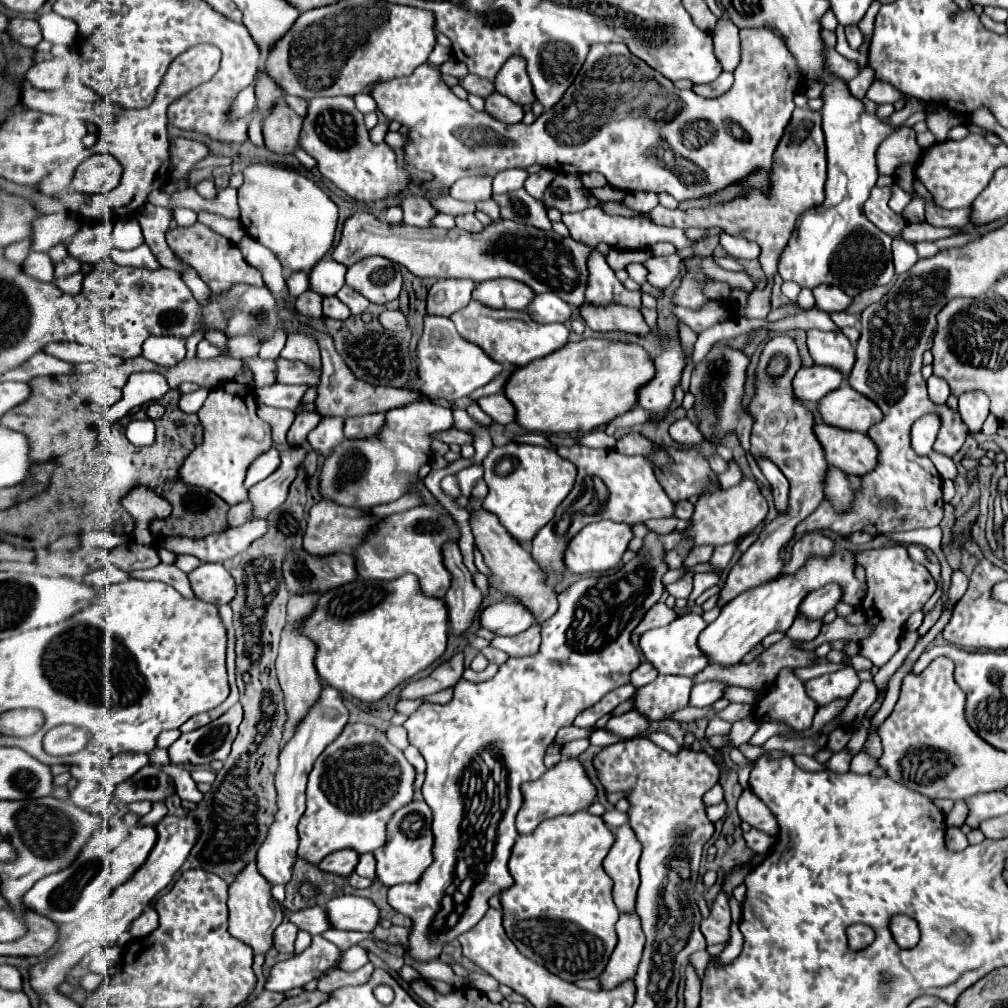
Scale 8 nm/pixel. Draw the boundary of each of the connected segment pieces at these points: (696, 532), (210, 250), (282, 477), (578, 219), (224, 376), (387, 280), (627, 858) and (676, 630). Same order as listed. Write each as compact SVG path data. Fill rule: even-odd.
M746 478L746 480L742 480L740 484L736 484L734 488L726 490L726 492L718 490L718 492L700 496L698 502L696 502L696 512L692 516L694 526L690 526L684 534L672 532L672 534L664 536L664 546L666 546L666 550L672 550L680 542L680 538L684 538L684 536L692 536L696 546L700 546L700 544L720 546L720 544L736 540L738 536L750 534L754 528L758 528L762 524L766 514L768 514L768 504L766 504L764 496L760 494L758 484L750 478Z
M198 221L188 228L169 229L165 239L171 250L202 276L202 280L208 284L208 288L212 292L224 292L236 282L246 282L255 287L262 287L264 284L260 272L242 258L240 250L234 246L234 242L230 242L222 234L216 234L214 230L210 230L208 226L204 226Z
M286 446L280 450L282 464L276 468L276 472L272 472L268 478L264 478L262 482L254 484L248 490L248 500L252 502L250 520L266 518L268 512L276 510L286 500L288 488L290 488L292 480L296 478L296 470L302 464L306 452L308 452L308 448L304 448L304 446L298 446L298 448Z
M586 208L582 212L574 212L574 214L562 214L562 222L568 226L570 236L578 242L584 242L588 246L596 246L598 242L606 242L608 246L616 248L616 250L648 250L650 246L658 244L658 242L670 242L674 244L678 250L696 244L696 240L690 240L686 236L684 230L680 228L668 228L668 226L656 226L646 218L624 218L624 216L610 216L606 214L602 208ZM632 244L644 244L644 246L636 246L632 248Z
M218 356L210 360L188 360L184 358L176 368L170 368L164 372L164 378L172 390L178 390L184 382L196 382L204 388L214 388L224 384L226 380L232 380L240 370L244 362L238 358Z
M368 256L348 268L346 284L366 296L372 304L386 304L398 298L402 276L390 260L382 256Z
M628 824L614 830L614 844L604 858L604 870L614 880L614 902L618 910L628 912L636 904L636 892L640 886L638 874L640 842Z
M684 614L678 620L674 620L668 626L662 628L654 628L648 630L642 638L640 638L640 648L644 658L654 664L654 668L660 674L680 674L680 676L690 676L694 678L698 672L702 672L710 662L706 658L706 654L700 650L698 646L698 636L700 632L706 628L708 624L704 622L704 618L700 614Z

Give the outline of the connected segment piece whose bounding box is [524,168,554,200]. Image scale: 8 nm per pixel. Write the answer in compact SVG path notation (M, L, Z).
M542 168L542 170L536 172L536 174L530 174L530 176L526 178L526 182L524 182L526 192L528 192L530 196L534 196L534 198L540 200L542 192L544 192L544 188L546 188L546 182L552 180L552 178L554 178L554 172L548 170L548 168Z

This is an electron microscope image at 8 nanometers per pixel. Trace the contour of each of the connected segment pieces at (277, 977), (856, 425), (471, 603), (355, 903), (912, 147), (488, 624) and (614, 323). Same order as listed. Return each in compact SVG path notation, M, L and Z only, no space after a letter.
M314 936L312 944L304 952L272 966L264 988L270 992L288 992L296 986L304 986L316 976L322 976L338 958L340 950L332 942Z
M848 384L840 386L836 392L828 392L828 396L818 402L818 412L826 424L856 432L866 432L880 420L876 404L866 396L860 396Z
M455 541L446 542L442 546L444 566L452 574L452 584L444 596L448 618L452 624L452 630L456 634L462 634L468 630L468 626L474 620L476 610L480 608L482 594L472 582L472 574L463 563L463 557L458 544Z
M338 896L326 904L334 928L374 932L380 920L380 908L362 896Z
M898 128L880 144L876 152L878 174L894 176L896 168L902 164L914 164L920 154L922 148L916 142L916 132L912 128Z
M498 602L482 608L480 624L494 634L514 636L534 624L534 616L516 602Z
M584 304L580 308L584 322L594 332L628 332L634 336L646 336L650 332L644 316L636 308L624 308L618 304L612 304L608 308L596 308L590 304Z

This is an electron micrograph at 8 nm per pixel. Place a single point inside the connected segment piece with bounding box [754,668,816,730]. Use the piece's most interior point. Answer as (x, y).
(787, 701)

